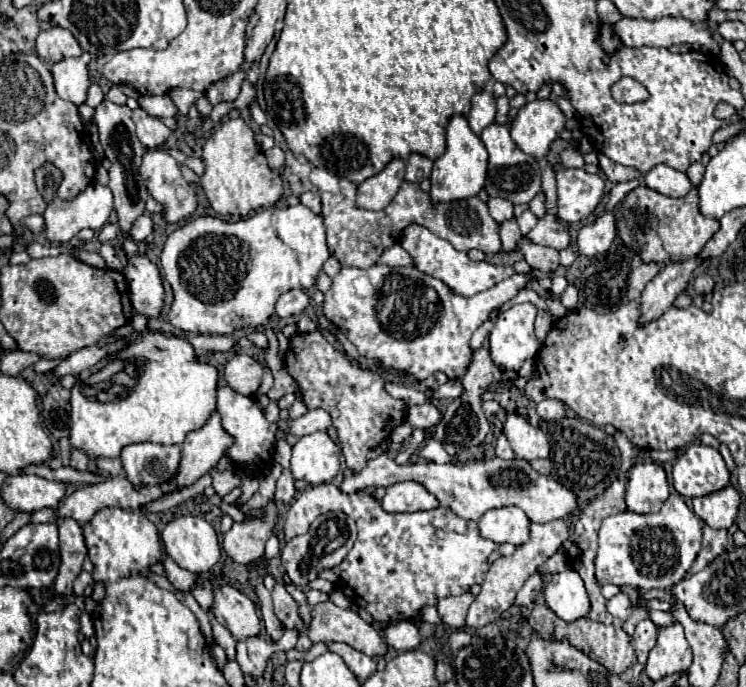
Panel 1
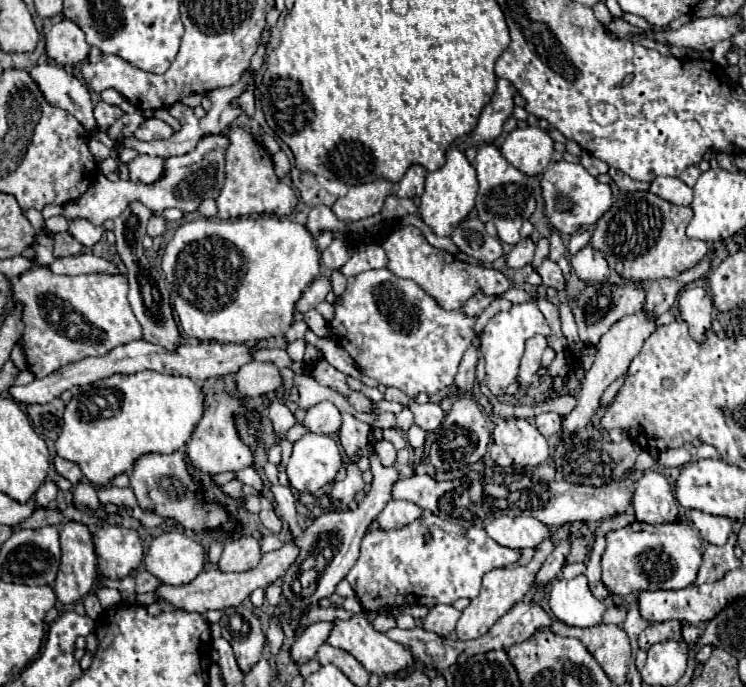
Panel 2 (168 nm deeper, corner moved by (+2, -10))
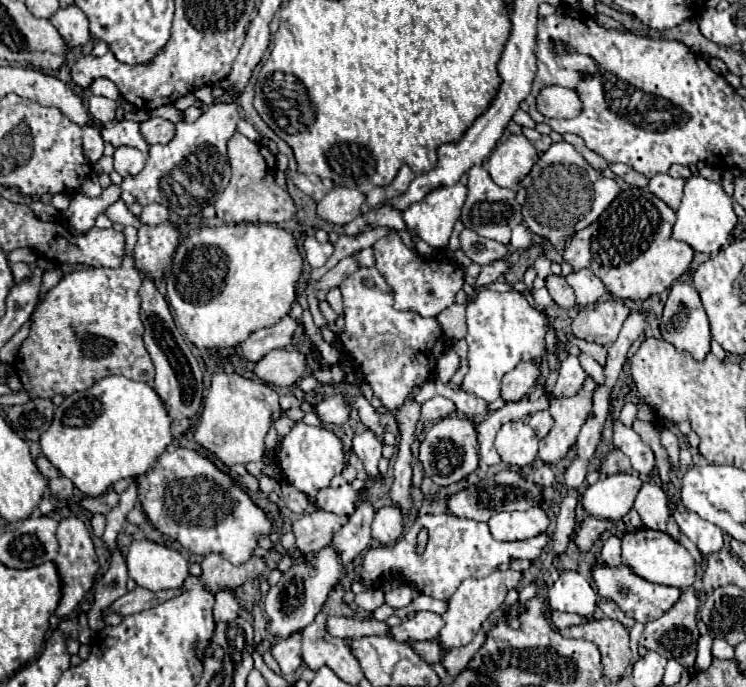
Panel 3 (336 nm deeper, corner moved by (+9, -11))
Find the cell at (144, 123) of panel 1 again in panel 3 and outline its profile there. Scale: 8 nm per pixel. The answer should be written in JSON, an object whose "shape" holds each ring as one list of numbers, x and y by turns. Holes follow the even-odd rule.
{"shape":[[149,118,145,124,141,124,141,134,147,144,167,144,173,138,175,124,163,118]]}

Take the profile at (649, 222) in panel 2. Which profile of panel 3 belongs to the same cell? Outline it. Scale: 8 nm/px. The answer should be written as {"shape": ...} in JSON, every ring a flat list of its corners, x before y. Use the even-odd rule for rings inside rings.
{"shape":[[627,188,593,224,573,236,563,258,573,270,593,270,611,296,621,300,645,300,653,294,661,294,691,266,693,248,671,236,675,220,675,210,647,188]]}

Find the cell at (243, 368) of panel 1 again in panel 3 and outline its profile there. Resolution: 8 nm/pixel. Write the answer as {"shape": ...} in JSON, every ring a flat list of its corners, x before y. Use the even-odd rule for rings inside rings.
{"shape":[[273,350,265,354,259,362,255,362,255,376,275,388,287,388,303,378,307,370,307,356,301,352,289,350]]}

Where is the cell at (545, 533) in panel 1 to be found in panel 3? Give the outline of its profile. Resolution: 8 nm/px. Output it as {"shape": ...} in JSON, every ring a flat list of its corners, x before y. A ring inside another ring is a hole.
{"shape":[[495,570,495,572,491,572,485,578,463,580,461,588,455,592,453,600,449,600,449,604,447,604,449,610,443,614,445,626,439,632,441,644,445,648,449,648,449,650,469,644,475,638,475,634,481,628,481,624,487,620,487,616,503,604,505,596,509,592,509,584,511,584,511,588,519,588,521,580,523,580,523,574,521,572,515,572,515,570]]}

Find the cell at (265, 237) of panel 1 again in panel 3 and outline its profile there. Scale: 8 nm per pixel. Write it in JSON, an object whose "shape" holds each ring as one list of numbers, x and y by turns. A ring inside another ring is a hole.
{"shape":[[251,222,201,226,199,232,185,236,173,254,173,262,165,278,167,302,175,310,175,322,197,348,233,348,251,332,271,328,289,314,301,274,303,256,297,242,291,232,279,226]]}

